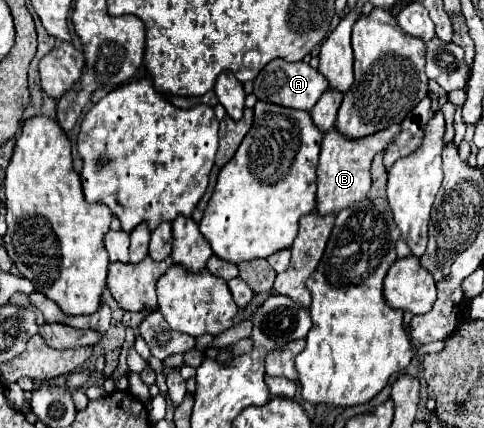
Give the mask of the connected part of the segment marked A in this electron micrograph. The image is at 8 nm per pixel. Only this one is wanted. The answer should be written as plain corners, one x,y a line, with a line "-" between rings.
282,58
272,60
254,80
254,94
258,96
258,100
266,100
272,104
280,104
280,106
290,106
290,108
298,108
298,110
306,110
310,112
312,106
318,102
318,98
322,96
322,92
328,88
326,78
322,78
322,74
312,68
306,62
286,62

